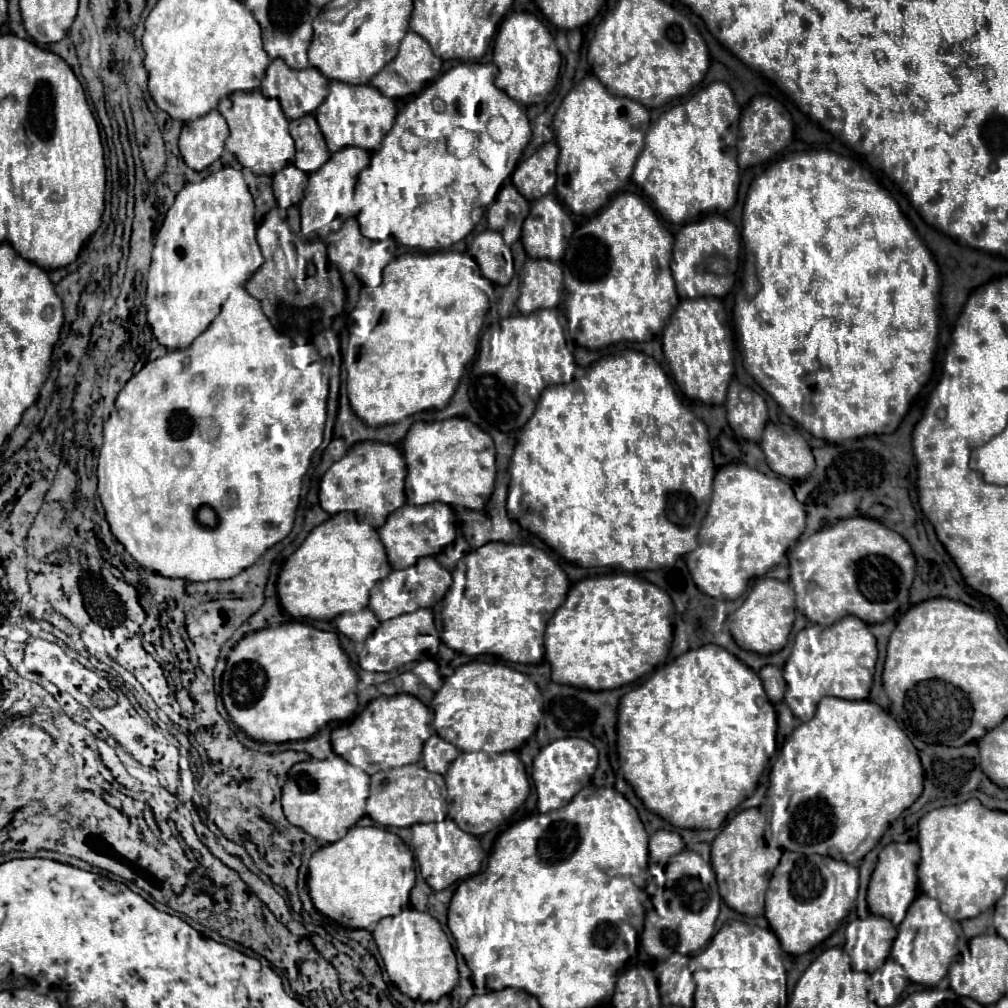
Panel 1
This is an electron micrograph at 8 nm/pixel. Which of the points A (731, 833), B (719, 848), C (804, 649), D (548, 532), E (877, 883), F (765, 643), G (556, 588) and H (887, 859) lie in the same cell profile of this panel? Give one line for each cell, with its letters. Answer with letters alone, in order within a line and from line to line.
A B
C
D
E H
F
G

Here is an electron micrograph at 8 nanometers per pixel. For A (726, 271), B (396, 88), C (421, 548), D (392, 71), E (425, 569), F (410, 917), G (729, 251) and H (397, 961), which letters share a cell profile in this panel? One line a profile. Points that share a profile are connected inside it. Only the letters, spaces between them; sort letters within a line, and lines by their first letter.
A G
B D
C
E
F H

